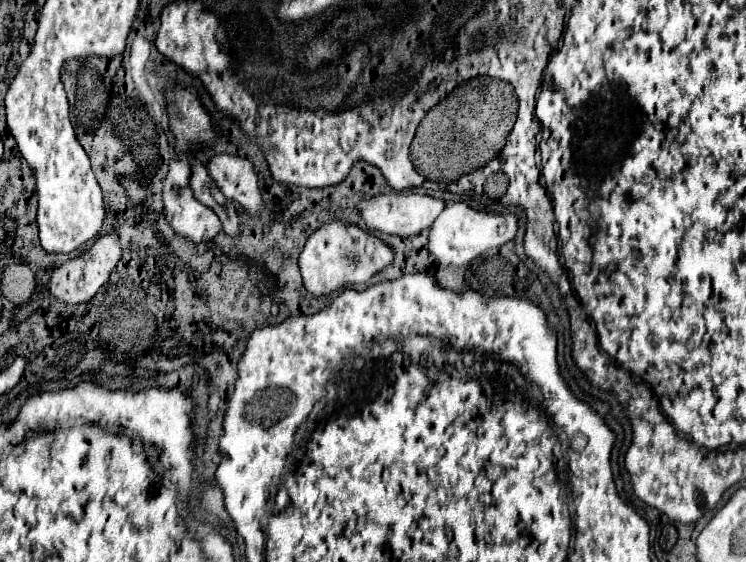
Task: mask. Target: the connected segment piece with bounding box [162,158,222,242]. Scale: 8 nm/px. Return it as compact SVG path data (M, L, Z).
M174 158L170 162L170 172L168 172L166 180L164 180L162 198L164 198L166 220L170 222L170 226L174 228L176 234L186 236L192 242L208 242L208 240L212 240L222 230L222 224L220 224L218 216L208 206L198 202L194 198L194 194L192 194L192 188L190 188L190 164L188 164L188 160Z

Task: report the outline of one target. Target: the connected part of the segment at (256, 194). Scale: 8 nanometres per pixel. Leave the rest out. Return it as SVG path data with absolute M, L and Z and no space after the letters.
M216 154L208 160L206 170L216 182L218 190L224 194L224 198L240 204L252 216L260 214L264 206L262 192L256 182L254 166L246 158L232 154Z

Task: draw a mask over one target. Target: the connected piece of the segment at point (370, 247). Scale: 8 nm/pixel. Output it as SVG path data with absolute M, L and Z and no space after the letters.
M330 222L308 238L304 250L300 252L298 266L304 288L312 296L320 298L320 296L330 296L340 288L352 288L352 284L364 284L378 270L388 266L392 258L394 254L388 246L384 246L378 238L368 236L358 226L344 226L342 222Z

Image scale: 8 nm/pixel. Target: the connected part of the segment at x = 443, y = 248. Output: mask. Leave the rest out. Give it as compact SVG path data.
M464 202L448 204L428 234L428 252L434 258L434 266L438 268L466 268L484 252L510 242L516 234L518 220L514 214L492 214L470 208Z

